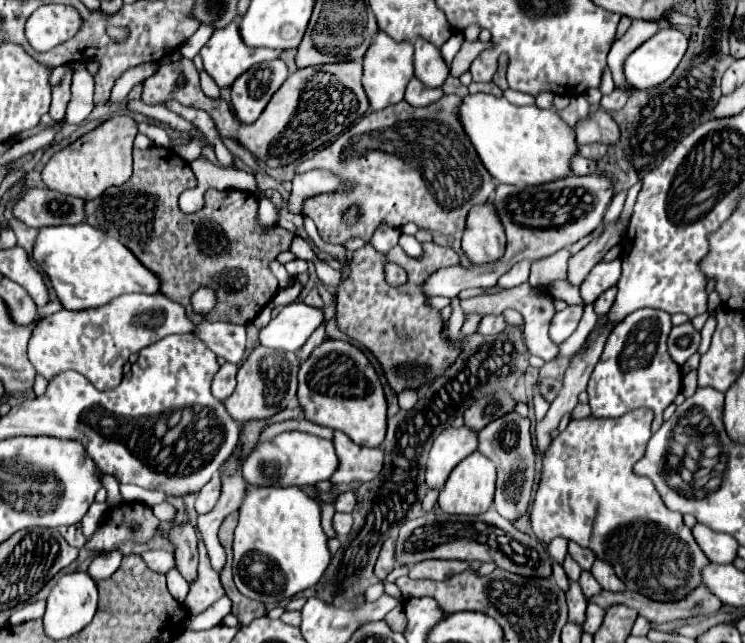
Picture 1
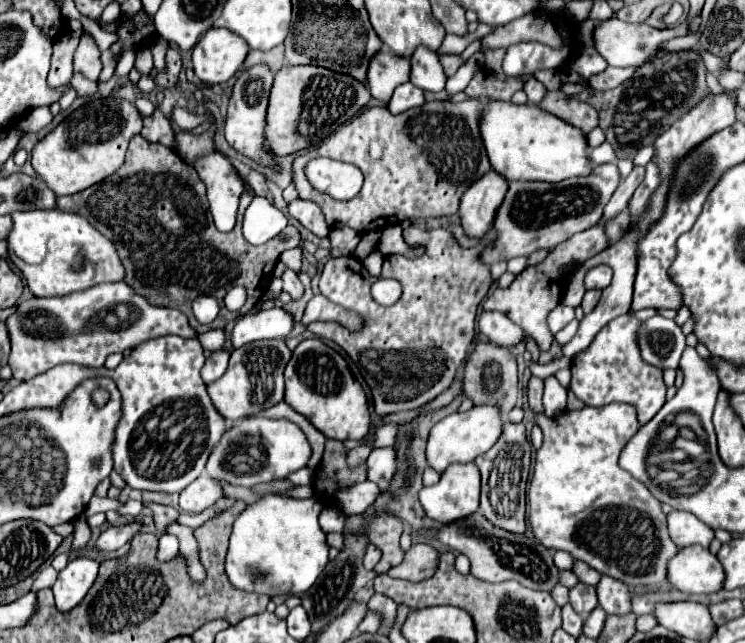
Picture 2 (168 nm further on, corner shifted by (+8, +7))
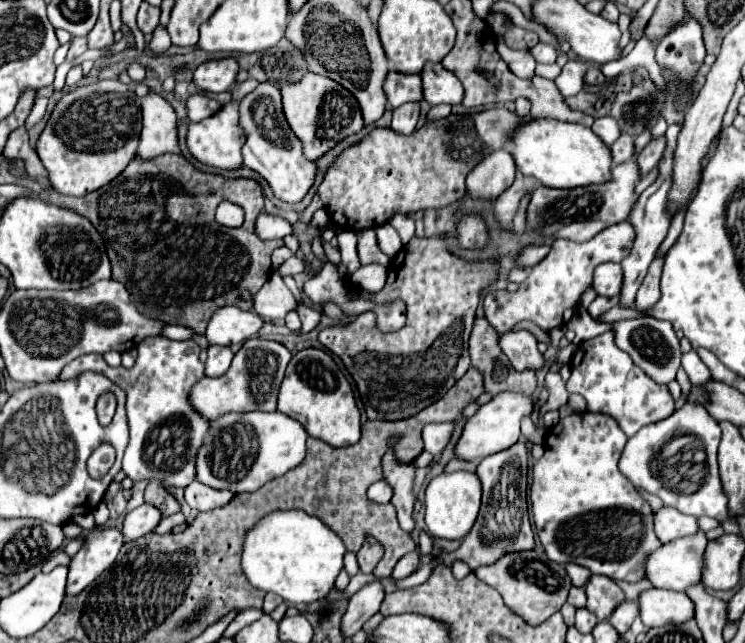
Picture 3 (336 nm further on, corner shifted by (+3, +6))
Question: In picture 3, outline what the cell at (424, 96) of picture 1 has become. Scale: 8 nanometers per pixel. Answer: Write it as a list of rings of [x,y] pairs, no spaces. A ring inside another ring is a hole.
[[[419,102],[403,104],[403,106],[399,106],[399,108],[393,110],[391,128],[397,134],[411,134],[415,130],[417,118],[419,118]]]

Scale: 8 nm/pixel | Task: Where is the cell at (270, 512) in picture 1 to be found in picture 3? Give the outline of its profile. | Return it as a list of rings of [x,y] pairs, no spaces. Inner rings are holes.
[[[303,510],[271,512],[249,530],[243,548],[243,572],[247,580],[263,590],[281,596],[287,604],[299,606],[329,596],[343,568],[345,544],[317,516]]]

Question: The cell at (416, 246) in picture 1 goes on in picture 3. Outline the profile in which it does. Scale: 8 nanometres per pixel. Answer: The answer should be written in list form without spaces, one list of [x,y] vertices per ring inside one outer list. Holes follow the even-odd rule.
[[[391,224],[377,226],[377,228],[375,228],[375,234],[377,234],[379,248],[381,248],[387,256],[395,256],[395,254],[403,248],[401,238],[399,238],[399,234],[395,232],[395,228],[393,228]]]

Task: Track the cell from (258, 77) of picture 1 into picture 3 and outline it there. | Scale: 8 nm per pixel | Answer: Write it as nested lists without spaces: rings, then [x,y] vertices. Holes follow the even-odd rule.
[[[261,82],[251,94],[241,100],[241,128],[247,134],[247,142],[243,144],[243,164],[257,172],[271,186],[273,196],[285,204],[297,204],[305,198],[309,188],[315,182],[317,164],[307,160],[303,154],[303,146],[293,130],[287,126],[279,88],[267,82]]]

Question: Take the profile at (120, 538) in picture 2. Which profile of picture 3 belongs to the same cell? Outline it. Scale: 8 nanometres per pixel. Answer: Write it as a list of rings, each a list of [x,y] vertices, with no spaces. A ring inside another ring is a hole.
[[[143,504],[143,506],[127,512],[125,520],[123,520],[123,528],[121,528],[125,542],[131,542],[135,538],[141,538],[141,536],[153,532],[155,526],[159,524],[159,520],[161,520],[161,512],[149,504]]]

